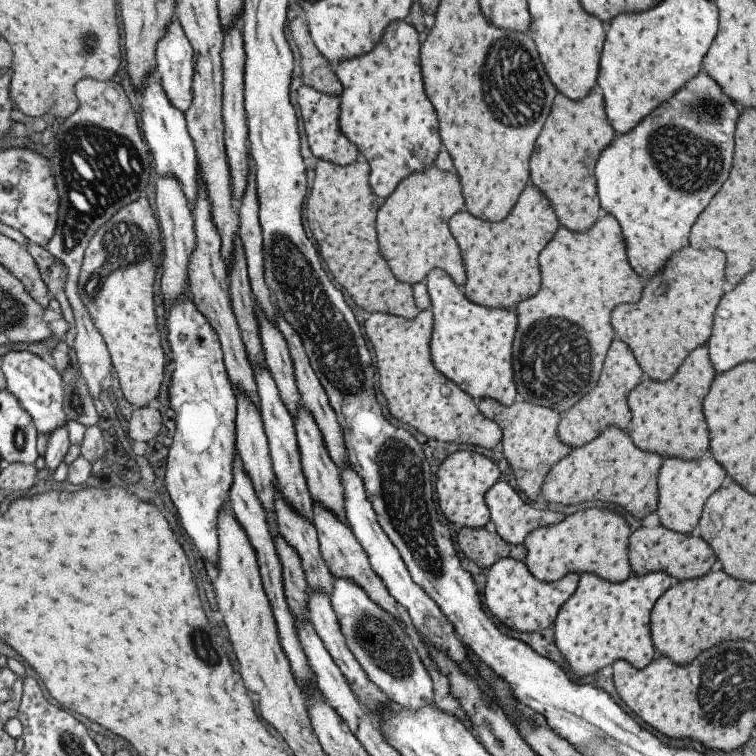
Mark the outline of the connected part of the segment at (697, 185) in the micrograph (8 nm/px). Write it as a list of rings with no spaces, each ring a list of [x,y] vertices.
[[[699,74],[689,80],[689,84],[685,84],[685,88],[681,88],[671,100],[661,104],[657,112],[645,116],[637,128],[612,140],[598,156],[595,180],[599,204],[619,222],[627,260],[637,276],[653,276],[663,268],[667,258],[685,248],[689,228],[729,174],[737,114],[739,108],[733,106],[733,102],[717,88],[717,84],[709,76]]]

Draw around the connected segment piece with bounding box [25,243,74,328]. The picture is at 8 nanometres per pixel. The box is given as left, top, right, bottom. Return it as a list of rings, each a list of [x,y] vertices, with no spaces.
[[[29,243],[25,248],[34,258],[41,280],[45,283],[47,290],[49,290],[51,298],[55,298],[59,303],[61,317],[67,322],[68,328],[73,327],[74,318],[72,308],[64,293],[64,282],[67,275],[65,267],[59,260],[53,258],[53,255],[45,247]]]

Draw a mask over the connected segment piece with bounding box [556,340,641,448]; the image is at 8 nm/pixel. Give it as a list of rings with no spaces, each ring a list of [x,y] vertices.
[[[613,340],[595,388],[583,396],[583,400],[579,404],[575,404],[573,408],[569,408],[563,414],[559,428],[556,428],[558,439],[571,448],[579,448],[579,446],[587,444],[589,440],[593,440],[599,432],[603,432],[605,426],[617,426],[619,430],[627,430],[629,410],[627,410],[625,398],[639,384],[639,378],[641,378],[641,370],[635,364],[629,348],[623,342]]]

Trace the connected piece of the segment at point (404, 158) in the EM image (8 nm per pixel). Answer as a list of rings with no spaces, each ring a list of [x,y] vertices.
[[[405,22],[389,24],[389,28],[385,28],[385,34],[381,35],[378,43],[367,54],[341,62],[334,73],[342,86],[338,97],[339,130],[356,146],[359,157],[366,160],[369,167],[369,188],[383,201],[395,190],[400,180],[431,166],[441,148],[437,134],[437,118],[421,84],[419,40],[415,28]]]

